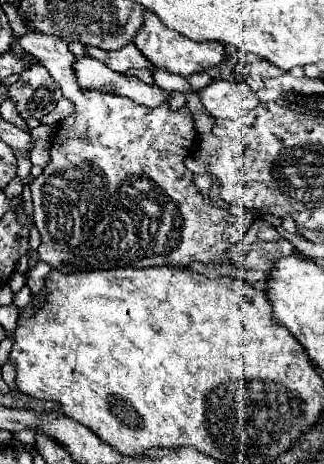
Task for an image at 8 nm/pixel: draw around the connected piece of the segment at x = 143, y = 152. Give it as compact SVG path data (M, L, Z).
M29 31L19 43L27 53L41 59L63 97L75 103L75 113L55 131L51 163L31 183L33 219L41 233L39 259L61 273L111 267L185 267L193 261L203 265L227 263L229 249L243 241L251 229L253 217L249 213L235 215L205 203L193 185L193 173L185 167L185 157L191 153L197 139L189 109L185 107L175 113L169 109L169 103L157 109L145 109L145 105L137 105L127 97L81 87L73 69L75 55L69 51L67 43L57 37Z

